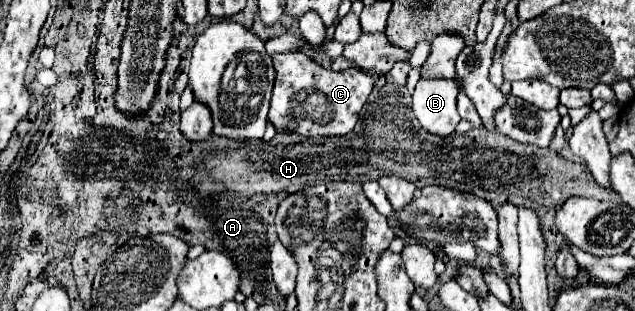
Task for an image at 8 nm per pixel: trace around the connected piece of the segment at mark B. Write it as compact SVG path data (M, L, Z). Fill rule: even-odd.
M420 79L412 93L412 111L424 129L434 129L434 135L446 137L460 123L460 115L456 109L458 87L452 79Z

